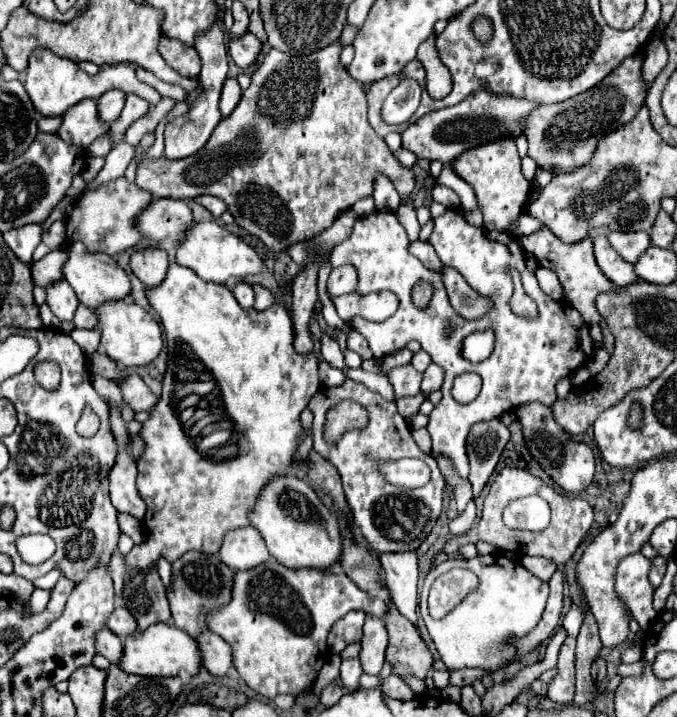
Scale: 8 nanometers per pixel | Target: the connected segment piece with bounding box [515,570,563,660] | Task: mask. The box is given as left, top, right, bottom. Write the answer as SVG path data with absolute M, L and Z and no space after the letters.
M555 570L555 574L549 578L547 584L549 584L549 600L547 600L543 618L525 638L519 638L515 642L515 650L517 650L515 660L521 660L533 648L543 644L559 626L559 618L561 618L561 610L563 610L563 572Z

